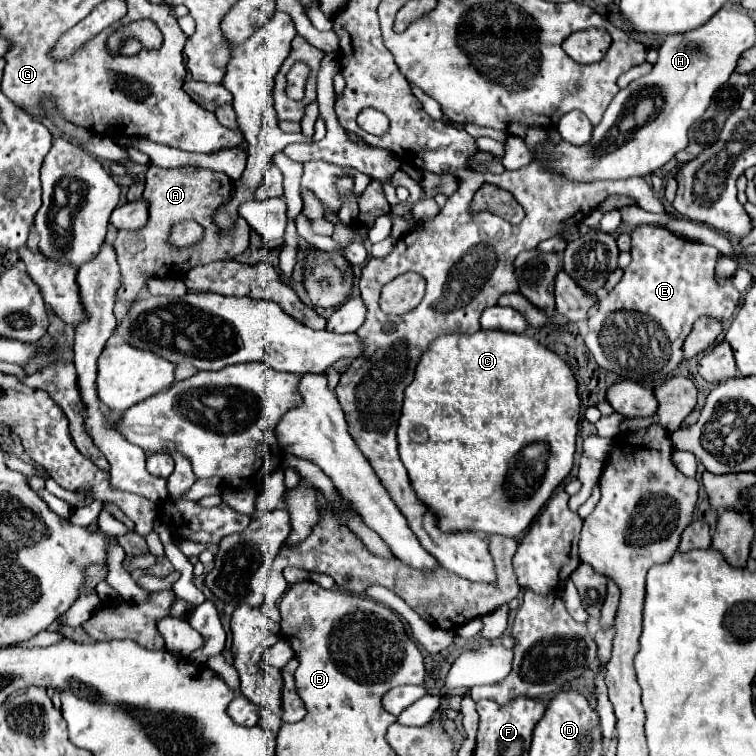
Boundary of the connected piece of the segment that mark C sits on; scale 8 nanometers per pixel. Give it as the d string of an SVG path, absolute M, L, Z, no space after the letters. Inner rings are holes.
M479 329L477 333L449 333L449 335L441 335L437 337L429 349L425 351L425 355L421 355L417 369L415 369L415 377L413 383L405 389L405 399L403 399L403 409L401 409L401 417L399 417L399 427L397 427L397 441L399 441L399 455L401 461L409 473L409 479L413 483L413 489L417 493L417 497L421 501L425 501L425 505L429 505L437 517L439 517L439 525L441 529L469 529L469 531L483 531L483 533L499 533L505 537L521 537L523 531L527 531L527 527L531 525L531 521L535 519L535 515L539 513L539 509L545 505L545 501L549 499L549 495L555 491L555 487L571 473L573 467L573 455L575 455L575 437L577 437L577 425L581 418L580 414L581 400L577 395L577 381L575 375L571 371L571 367L551 349L543 347L541 343L533 341L527 335L517 335L517 333L505 333L505 331L483 331ZM535 441L543 441L549 449L547 455L547 463L545 463L545 473L539 475L539 479L535 481L535 491L531 491L529 497L523 499L513 499L507 489L505 483L509 479L509 469L511 469L511 459L525 449L527 445L535 443Z

